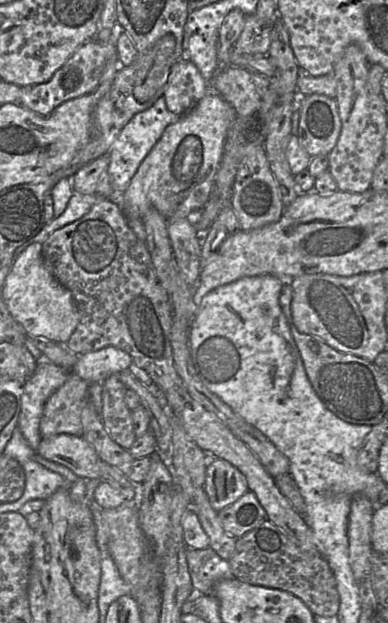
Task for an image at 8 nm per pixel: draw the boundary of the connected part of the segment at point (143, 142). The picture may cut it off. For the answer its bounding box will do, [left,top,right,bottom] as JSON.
[106,97,180,192]

